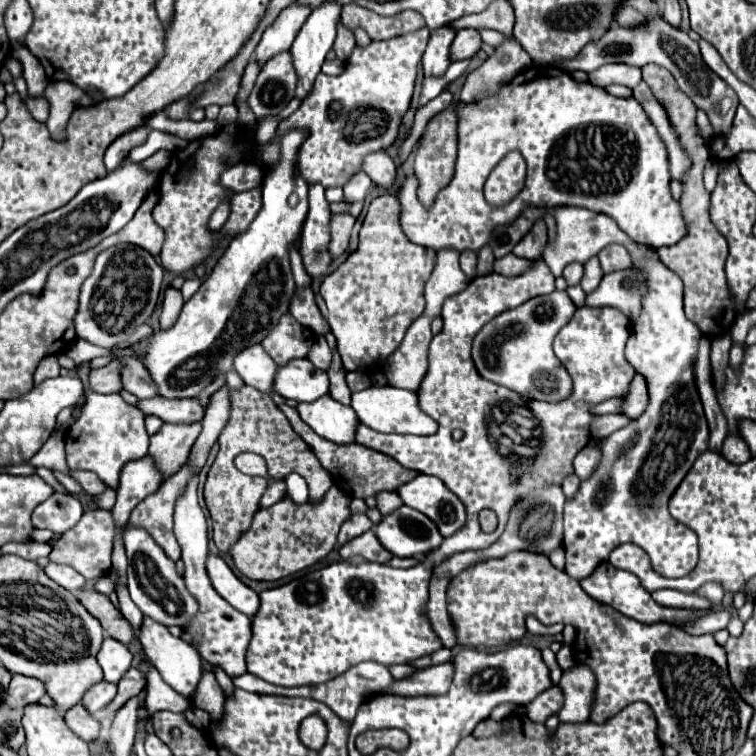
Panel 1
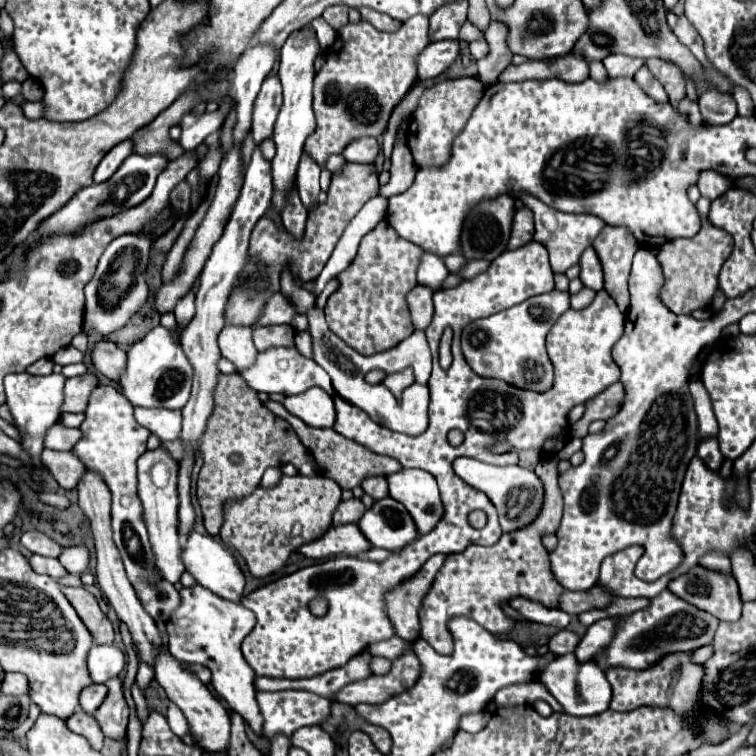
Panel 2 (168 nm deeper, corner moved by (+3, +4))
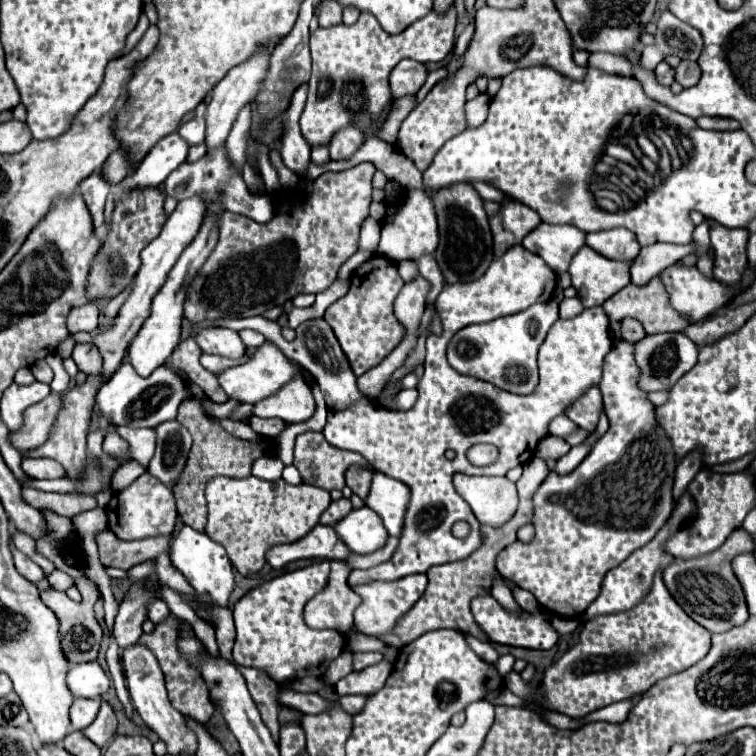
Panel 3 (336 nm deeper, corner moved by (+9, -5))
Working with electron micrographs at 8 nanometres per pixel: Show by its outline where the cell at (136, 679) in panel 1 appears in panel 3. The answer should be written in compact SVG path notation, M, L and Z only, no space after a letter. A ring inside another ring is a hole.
M102 700L96 720L88 728L84 728L82 734L86 738L90 738L96 746L104 746L106 742L110 742L116 736L116 726L118 726L118 720L116 720L112 706L106 700Z

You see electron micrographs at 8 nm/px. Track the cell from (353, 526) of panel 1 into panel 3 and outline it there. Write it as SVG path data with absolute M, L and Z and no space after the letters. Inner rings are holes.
M340 498L338 502L332 502L332 504L330 504L330 508L322 514L320 522L322 522L322 524L328 524L328 526L334 526L334 524L340 522L350 510L352 510L350 500L348 500L348 498Z

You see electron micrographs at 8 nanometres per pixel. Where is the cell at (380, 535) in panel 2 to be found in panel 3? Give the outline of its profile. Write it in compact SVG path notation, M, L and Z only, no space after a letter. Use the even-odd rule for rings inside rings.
M368 506L352 510L344 520L334 526L334 530L354 554L376 552L388 540L382 518Z

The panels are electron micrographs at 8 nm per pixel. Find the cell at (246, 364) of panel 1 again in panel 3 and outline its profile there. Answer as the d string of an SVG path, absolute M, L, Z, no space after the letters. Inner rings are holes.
M206 328L196 336L196 344L204 354L216 354L230 360L240 360L246 350L238 332L228 328Z

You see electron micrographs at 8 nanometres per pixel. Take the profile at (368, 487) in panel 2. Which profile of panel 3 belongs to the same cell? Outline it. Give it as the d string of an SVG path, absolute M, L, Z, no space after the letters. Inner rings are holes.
M352 466L352 468L346 472L346 486L350 486L352 492L358 494L362 500L368 498L370 484L372 484L372 472L370 472L370 470Z

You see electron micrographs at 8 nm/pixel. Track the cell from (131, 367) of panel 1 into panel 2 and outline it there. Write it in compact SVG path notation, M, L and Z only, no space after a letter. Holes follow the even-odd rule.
M100 341L92 347L90 355L98 373L106 375L112 381L118 381L120 373L126 367L126 351L122 351L118 345L110 341Z

